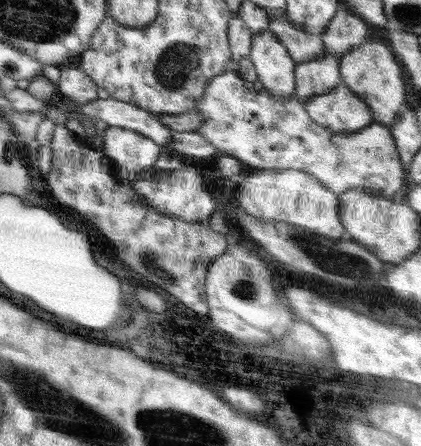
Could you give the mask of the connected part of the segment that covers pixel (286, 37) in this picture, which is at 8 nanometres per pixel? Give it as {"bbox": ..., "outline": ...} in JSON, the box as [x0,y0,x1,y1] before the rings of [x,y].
{"bbox":[269,16,325,62],"outline":[[[287,16],[269,18],[269,30],[286,46],[289,56],[297,62],[317,60],[325,56],[325,47],[320,35],[297,30]]]}

